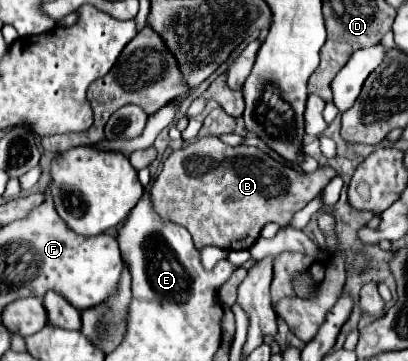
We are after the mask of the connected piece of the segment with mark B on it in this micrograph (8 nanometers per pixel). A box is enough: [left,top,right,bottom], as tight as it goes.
[151,135,327,251]

